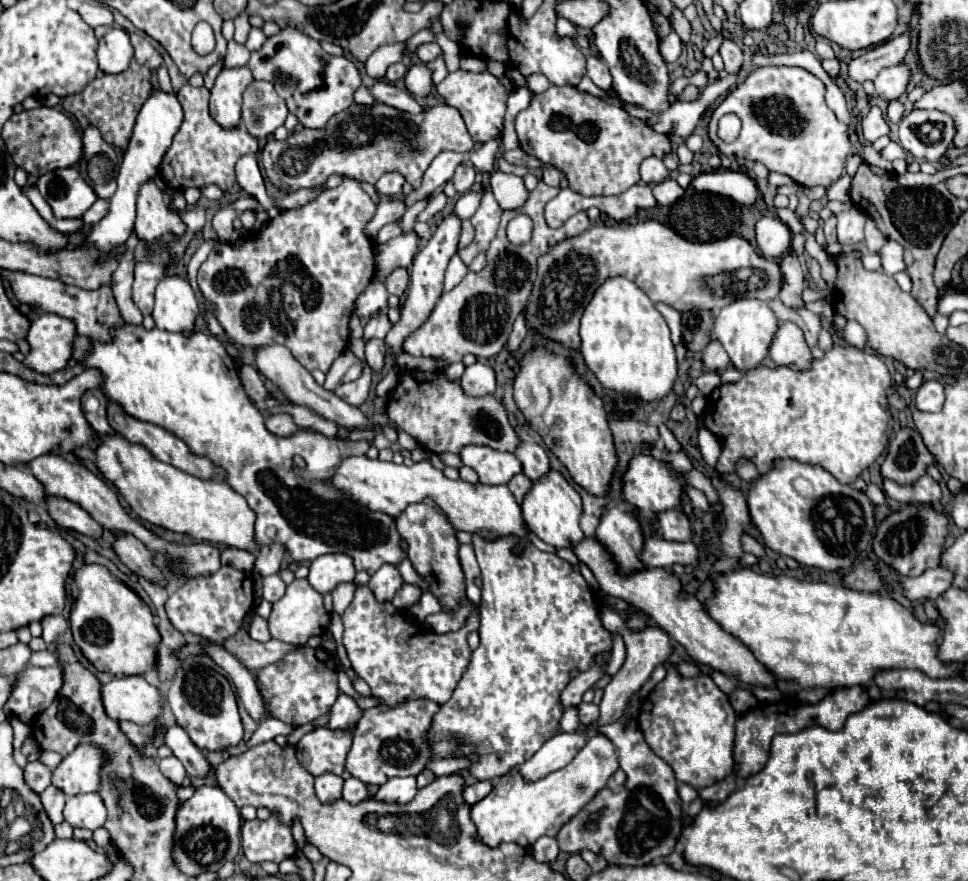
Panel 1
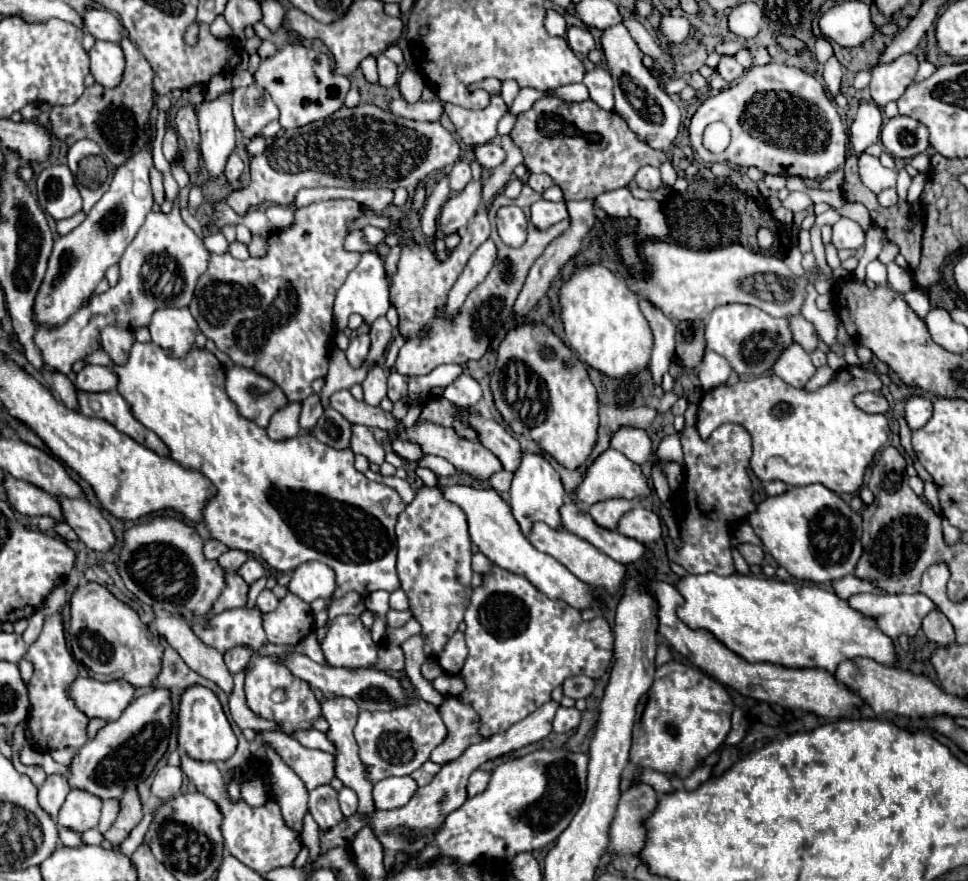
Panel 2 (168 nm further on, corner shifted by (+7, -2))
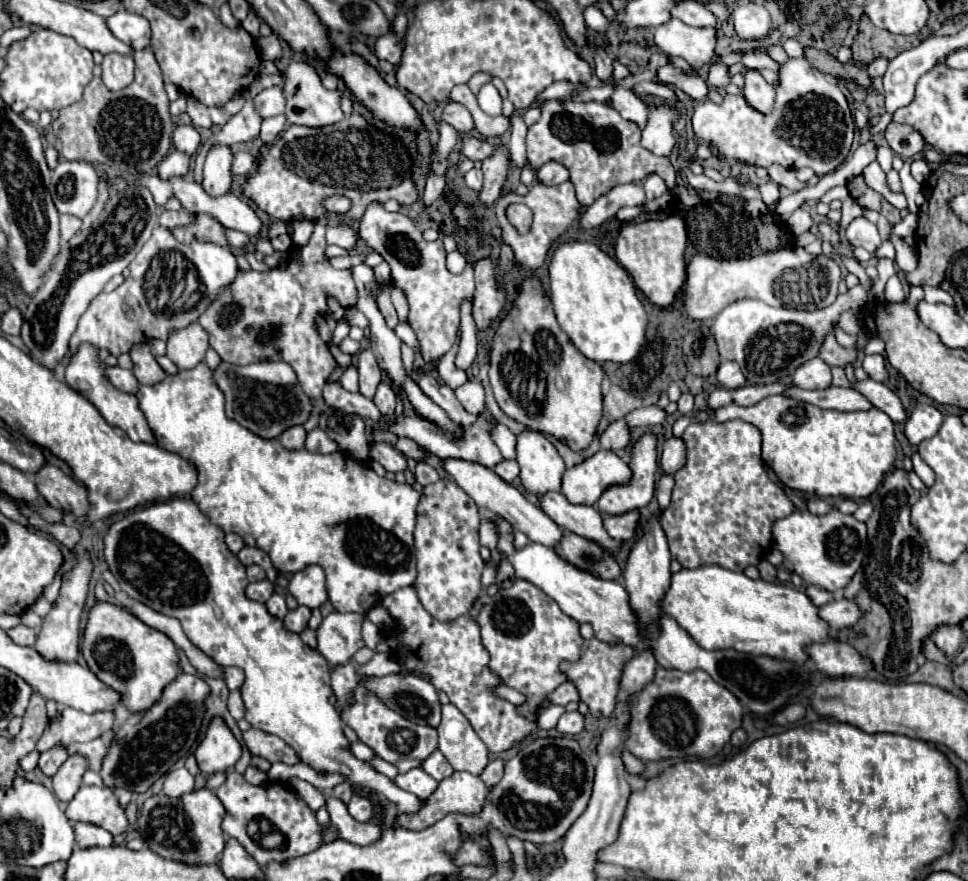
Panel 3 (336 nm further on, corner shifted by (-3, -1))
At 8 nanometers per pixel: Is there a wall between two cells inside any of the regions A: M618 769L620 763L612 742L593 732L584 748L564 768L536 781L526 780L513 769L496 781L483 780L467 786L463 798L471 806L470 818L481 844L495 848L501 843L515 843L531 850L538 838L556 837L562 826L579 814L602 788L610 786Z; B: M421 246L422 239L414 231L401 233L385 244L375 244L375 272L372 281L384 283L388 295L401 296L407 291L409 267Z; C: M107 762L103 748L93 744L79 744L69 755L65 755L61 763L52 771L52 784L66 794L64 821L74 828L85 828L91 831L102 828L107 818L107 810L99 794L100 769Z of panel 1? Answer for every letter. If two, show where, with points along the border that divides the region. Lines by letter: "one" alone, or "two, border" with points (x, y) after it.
A: two, border (494, 781), (492, 788), (471, 806)
B: two, border (408, 269), (397, 267), (384, 280), (384, 283)
C: two, border (98, 793), (82, 792), (66, 797)

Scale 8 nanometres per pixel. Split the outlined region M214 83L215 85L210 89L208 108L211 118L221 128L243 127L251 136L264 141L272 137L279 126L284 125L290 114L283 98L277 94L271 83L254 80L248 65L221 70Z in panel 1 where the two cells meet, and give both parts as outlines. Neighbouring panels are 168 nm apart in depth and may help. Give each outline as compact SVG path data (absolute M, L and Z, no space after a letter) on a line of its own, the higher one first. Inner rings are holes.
M248 65L223 69L218 74L215 85L210 89L208 102L211 118L221 128L240 128L242 125L242 96L247 86L253 82Z
M254 80L242 96L242 125L246 132L260 141L272 137L289 115L283 98L267 81Z

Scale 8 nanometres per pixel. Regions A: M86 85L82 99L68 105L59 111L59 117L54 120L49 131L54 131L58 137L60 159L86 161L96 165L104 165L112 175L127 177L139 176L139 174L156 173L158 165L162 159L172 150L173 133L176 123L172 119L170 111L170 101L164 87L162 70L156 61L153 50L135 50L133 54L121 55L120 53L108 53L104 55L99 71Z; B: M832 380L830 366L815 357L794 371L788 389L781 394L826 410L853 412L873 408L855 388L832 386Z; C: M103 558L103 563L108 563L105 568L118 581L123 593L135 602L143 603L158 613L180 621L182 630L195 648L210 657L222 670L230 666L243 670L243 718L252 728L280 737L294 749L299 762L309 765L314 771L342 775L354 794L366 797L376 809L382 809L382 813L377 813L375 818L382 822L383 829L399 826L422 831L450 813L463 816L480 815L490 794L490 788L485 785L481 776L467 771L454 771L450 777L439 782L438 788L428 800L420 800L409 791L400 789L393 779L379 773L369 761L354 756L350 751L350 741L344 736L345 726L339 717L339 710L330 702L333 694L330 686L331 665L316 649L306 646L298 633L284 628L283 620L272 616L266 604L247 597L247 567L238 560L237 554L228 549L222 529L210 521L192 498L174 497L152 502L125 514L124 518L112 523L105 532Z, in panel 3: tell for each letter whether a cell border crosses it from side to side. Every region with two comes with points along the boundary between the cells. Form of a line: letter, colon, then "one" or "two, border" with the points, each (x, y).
A: two, border (133, 54), (134, 78), (125, 87), (119, 90), (110, 90), (102, 83), (99, 74)
B: two, border (790, 382), (807, 389), (822, 389), (831, 386)
C: two, border (425, 800), (419, 811), (415, 814), (403, 814), (396, 821), (397, 825)

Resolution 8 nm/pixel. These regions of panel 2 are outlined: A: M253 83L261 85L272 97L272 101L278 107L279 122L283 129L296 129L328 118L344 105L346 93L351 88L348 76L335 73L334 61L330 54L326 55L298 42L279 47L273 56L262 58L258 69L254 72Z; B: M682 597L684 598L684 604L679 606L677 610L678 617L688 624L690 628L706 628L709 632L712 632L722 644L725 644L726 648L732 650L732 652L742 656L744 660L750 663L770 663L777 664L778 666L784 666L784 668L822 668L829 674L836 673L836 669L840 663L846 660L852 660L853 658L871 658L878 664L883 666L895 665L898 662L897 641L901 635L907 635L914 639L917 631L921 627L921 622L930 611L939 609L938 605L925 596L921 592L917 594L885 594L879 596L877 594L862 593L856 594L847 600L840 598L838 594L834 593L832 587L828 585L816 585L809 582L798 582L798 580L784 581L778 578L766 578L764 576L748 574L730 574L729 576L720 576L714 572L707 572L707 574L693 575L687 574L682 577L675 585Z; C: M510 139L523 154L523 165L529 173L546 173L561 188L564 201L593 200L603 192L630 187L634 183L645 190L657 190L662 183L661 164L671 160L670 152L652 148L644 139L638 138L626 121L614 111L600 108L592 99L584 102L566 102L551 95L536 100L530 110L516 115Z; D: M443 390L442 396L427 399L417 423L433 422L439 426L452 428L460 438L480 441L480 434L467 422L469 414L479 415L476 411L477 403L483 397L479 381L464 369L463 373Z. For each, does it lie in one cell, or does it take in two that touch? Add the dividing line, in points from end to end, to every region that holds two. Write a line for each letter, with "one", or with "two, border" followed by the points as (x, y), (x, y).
A: one
B: two, border (846, 601), (855, 609), (872, 617), (877, 625), (895, 640)
C: two, border (658, 168), (649, 164), (642, 165), (634, 174), (634, 182)
D: two, border (442, 396), (457, 405), (476, 406)

